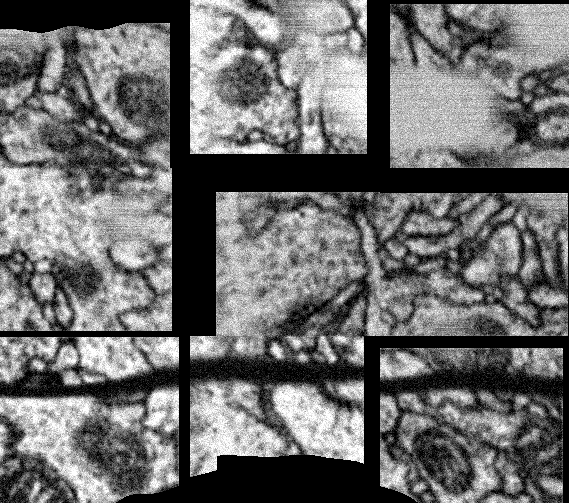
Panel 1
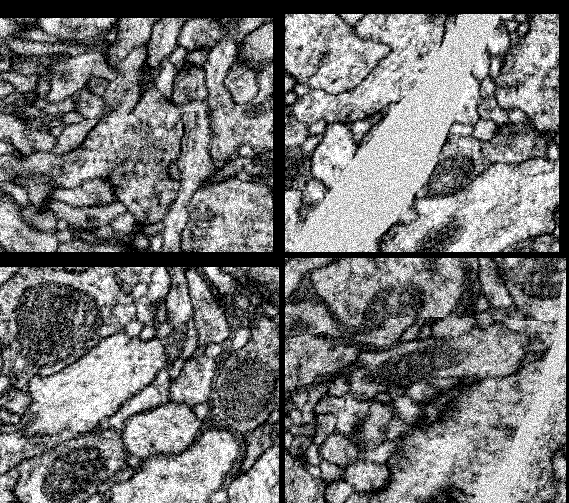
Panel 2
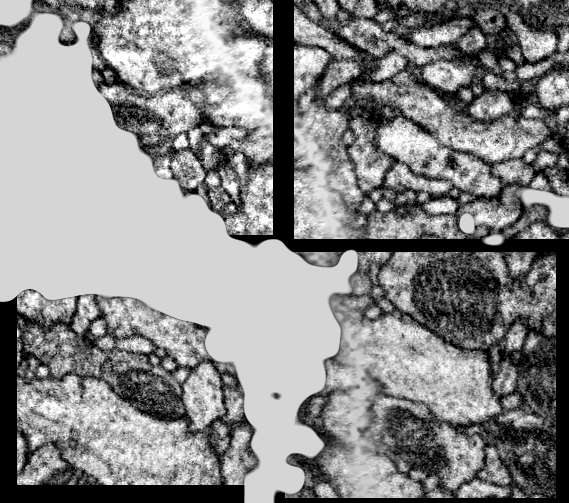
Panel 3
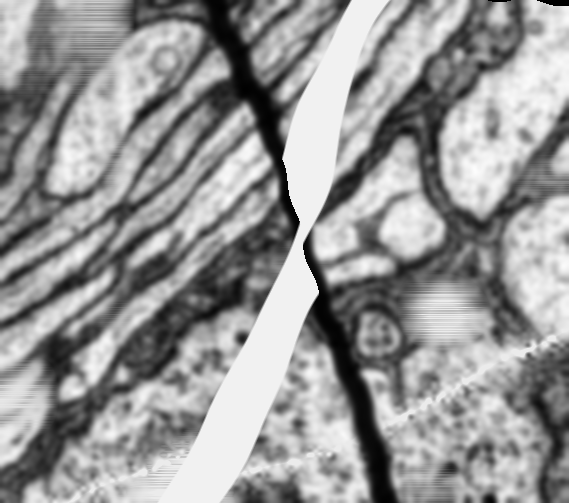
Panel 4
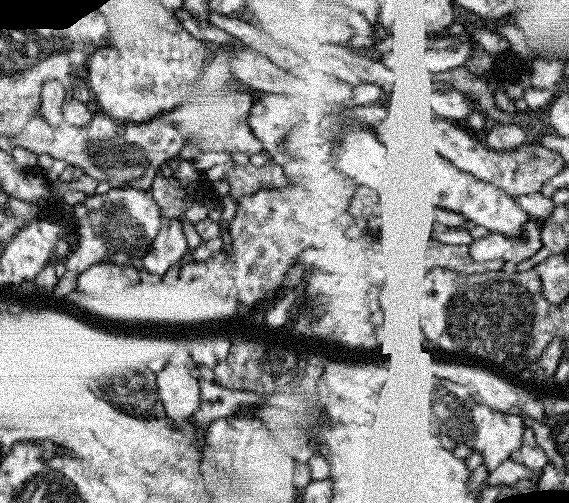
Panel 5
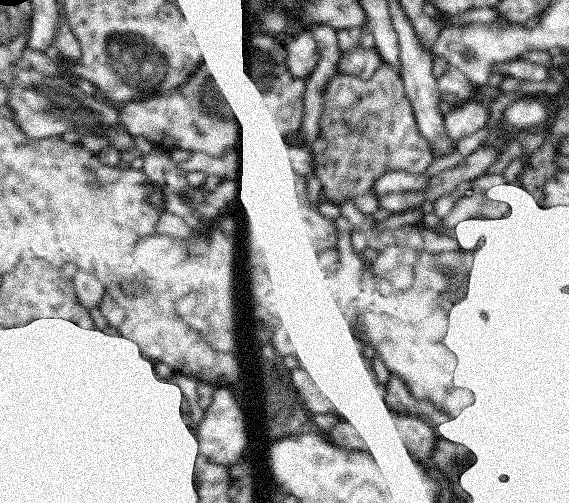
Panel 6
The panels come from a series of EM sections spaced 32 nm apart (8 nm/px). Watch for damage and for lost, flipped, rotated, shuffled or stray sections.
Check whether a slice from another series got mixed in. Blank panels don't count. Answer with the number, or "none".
4

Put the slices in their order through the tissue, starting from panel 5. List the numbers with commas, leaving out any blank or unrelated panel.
5, 3, 2, 1, 6

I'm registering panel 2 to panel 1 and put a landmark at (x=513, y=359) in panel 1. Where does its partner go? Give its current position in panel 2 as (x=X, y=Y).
(x=12, y=334)

